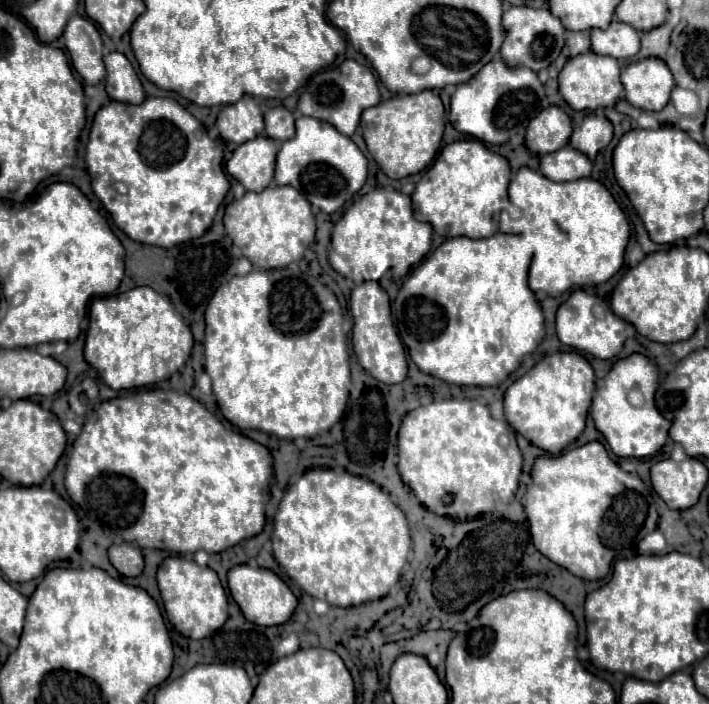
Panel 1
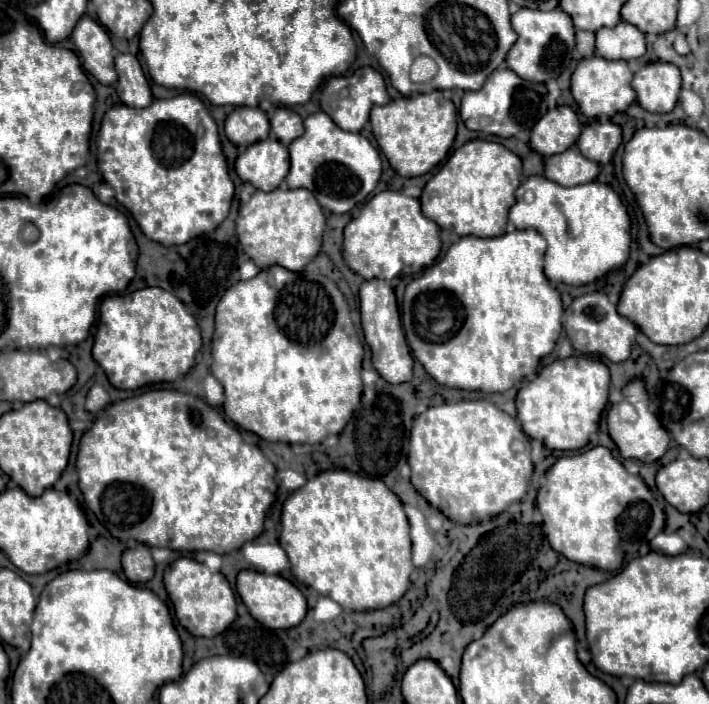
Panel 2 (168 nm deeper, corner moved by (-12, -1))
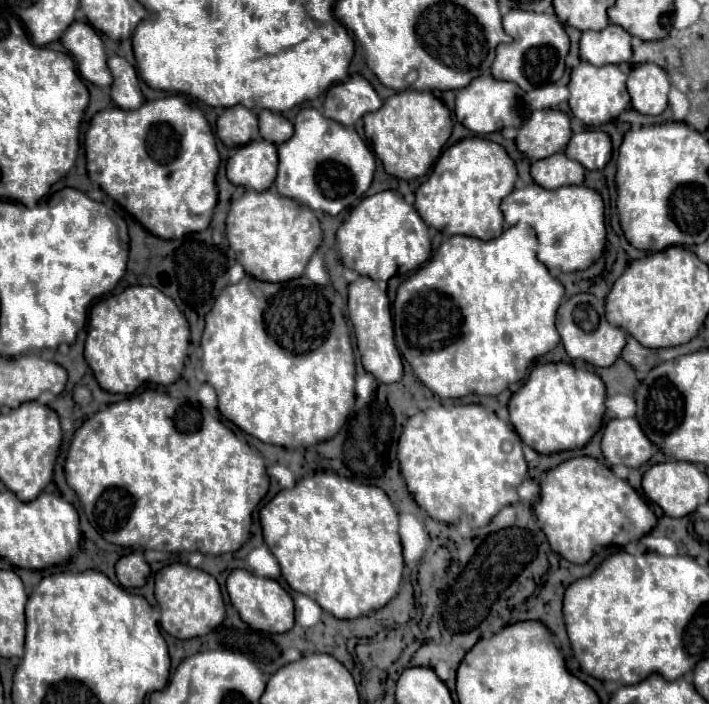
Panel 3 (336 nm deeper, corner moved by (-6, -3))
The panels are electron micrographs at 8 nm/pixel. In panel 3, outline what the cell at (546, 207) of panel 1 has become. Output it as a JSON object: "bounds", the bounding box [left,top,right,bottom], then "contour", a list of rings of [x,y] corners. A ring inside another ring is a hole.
{"bounds":[502,179,606,273],"contour":[[[519,179],[515,187],[502,201],[502,213],[506,225],[516,225],[520,221],[526,221],[538,235],[538,259],[552,271],[562,273],[574,273],[584,271],[590,265],[594,265],[606,251],[606,219],[604,219],[604,201],[602,195],[590,187],[584,185],[564,185],[554,191],[548,191],[533,181],[526,183]]]}

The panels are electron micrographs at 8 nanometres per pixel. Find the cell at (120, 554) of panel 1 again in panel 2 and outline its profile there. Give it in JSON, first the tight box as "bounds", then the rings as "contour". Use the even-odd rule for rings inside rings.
{"bounds":[122,545,154,583],"contour":[[[136,545],[132,549],[126,549],[122,555],[122,567],[124,575],[132,583],[146,583],[154,577],[154,559],[150,555],[148,545]]]}

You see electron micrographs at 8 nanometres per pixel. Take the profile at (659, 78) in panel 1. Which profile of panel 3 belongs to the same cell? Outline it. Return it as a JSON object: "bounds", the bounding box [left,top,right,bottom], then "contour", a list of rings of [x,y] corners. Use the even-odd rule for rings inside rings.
{"bounds":[626,63,670,115],"contour":[[[640,63],[628,75],[626,87],[632,97],[632,107],[644,115],[660,115],[668,105],[670,81],[662,67]]]}

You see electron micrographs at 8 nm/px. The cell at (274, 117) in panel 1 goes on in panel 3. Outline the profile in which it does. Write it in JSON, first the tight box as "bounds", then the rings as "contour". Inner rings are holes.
{"bounds":[258,109,294,145],"contour":[[[264,109],[258,117],[260,117],[260,135],[266,141],[280,145],[294,135],[294,125],[286,117],[282,117],[280,113],[272,113],[272,111]]]}

